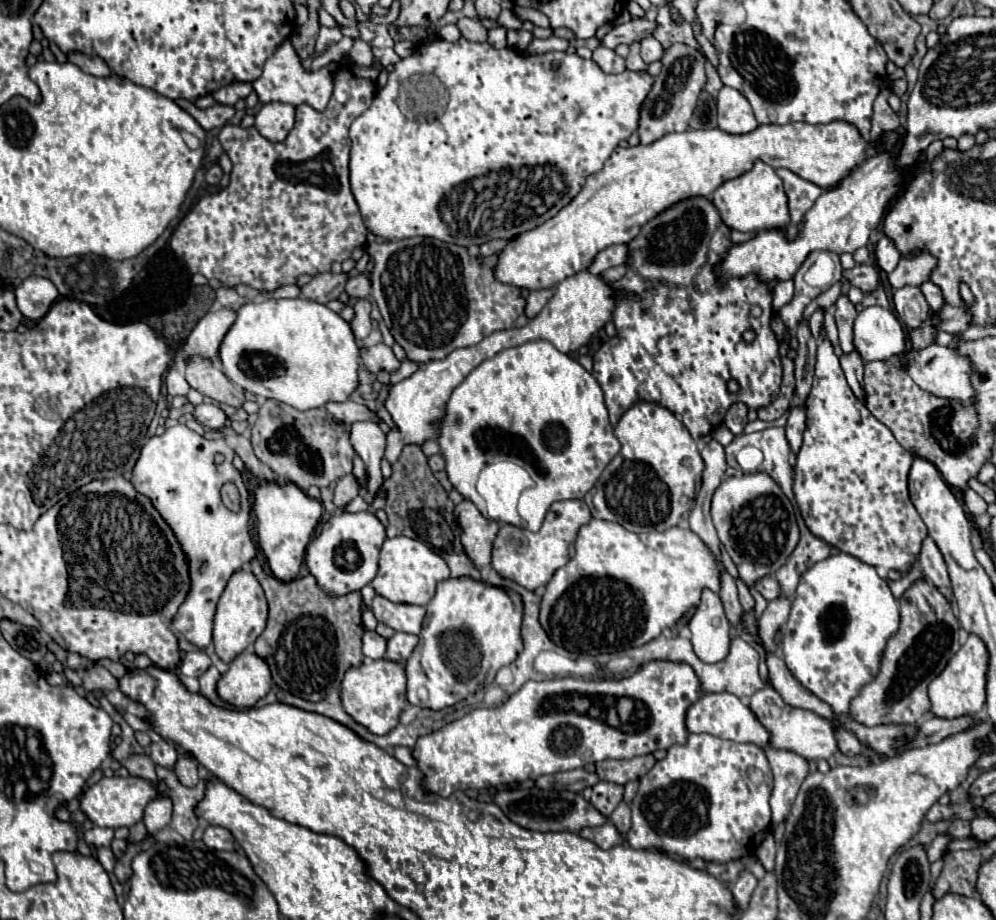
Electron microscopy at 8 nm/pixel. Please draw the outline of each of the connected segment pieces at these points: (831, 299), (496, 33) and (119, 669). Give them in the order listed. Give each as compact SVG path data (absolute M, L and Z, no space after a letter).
M838 282L829 288L826 292L815 298L805 309L804 318L807 319L818 308L830 308L841 294L842 283Z
M492 28L490 34L488 34L488 42L498 50L506 48L506 32L504 32L504 28Z
M109 659L100 660L97 663L104 666L117 679L120 679L128 671L121 663L113 662Z

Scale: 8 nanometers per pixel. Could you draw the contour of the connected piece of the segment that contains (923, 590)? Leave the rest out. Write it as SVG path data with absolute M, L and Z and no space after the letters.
M926 578L916 580L898 600L900 626L886 642L880 670L874 682L862 686L854 702L850 702L850 718L864 726L880 724L914 724L930 710L928 684L960 650L960 622L952 602Z

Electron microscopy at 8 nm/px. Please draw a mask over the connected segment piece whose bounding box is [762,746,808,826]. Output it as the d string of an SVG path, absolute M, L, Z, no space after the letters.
M762 748L772 772L774 772L774 788L770 796L770 808L772 808L772 826L786 820L790 806L800 790L802 780L808 774L808 762L806 758L788 752L788 750L776 750L776 748Z

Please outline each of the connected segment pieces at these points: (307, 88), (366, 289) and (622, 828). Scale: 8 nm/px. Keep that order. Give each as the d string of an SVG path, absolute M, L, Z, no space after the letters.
M286 40L282 42L282 46L278 46L278 50L266 60L264 64L264 72L258 80L252 82L260 102L288 102L292 106L298 106L298 104L310 104L312 108L316 110L324 110L330 96L332 96L332 90L334 90L334 74L332 74L332 68L330 66L324 66L316 72L310 72L310 70L304 70L302 64L300 64L300 58L296 56L294 48L292 48L292 42Z
M360 274L356 278L348 278L346 294L350 298L366 298L370 294L370 278L368 278L368 274Z
M626 802L618 804L618 808L610 814L610 822L618 828L618 832L622 836L626 836L626 832L630 830L630 808Z

